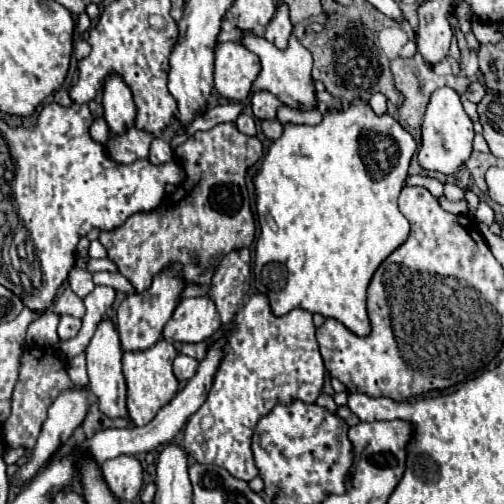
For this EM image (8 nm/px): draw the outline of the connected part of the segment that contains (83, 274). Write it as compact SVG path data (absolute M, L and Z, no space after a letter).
M73 267L73 271L69 273L69 287L83 299L93 291L93 281L91 281L91 273Z

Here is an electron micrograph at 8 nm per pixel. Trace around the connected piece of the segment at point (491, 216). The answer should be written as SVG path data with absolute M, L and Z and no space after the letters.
M479 203L479 207L475 209L473 217L475 217L475 221L485 223L485 225L491 225L495 221L495 213L493 213L493 209L487 203Z

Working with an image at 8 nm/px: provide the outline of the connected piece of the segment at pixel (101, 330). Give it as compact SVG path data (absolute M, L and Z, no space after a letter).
M109 319L101 321L89 347L87 347L87 371L89 371L89 391L97 397L99 401L99 411L111 419L117 417L127 417L127 405L125 405L125 377L121 371L121 343L119 335Z

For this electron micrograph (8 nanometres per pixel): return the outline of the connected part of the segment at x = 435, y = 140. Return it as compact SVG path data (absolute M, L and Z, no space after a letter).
M441 87L431 95L425 119L423 119L423 141L419 149L419 165L429 171L441 171L443 175L455 173L473 151L473 123L463 111L461 95L451 87Z

